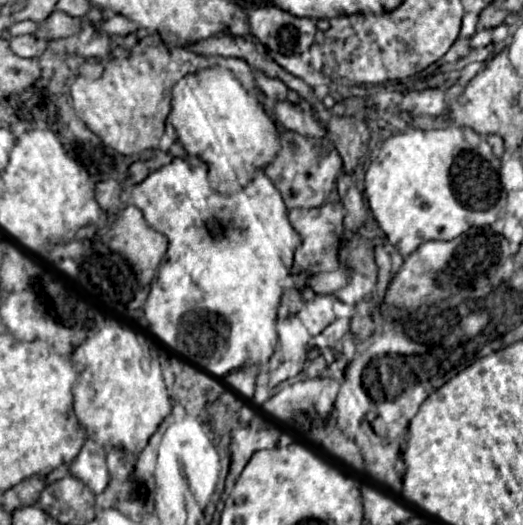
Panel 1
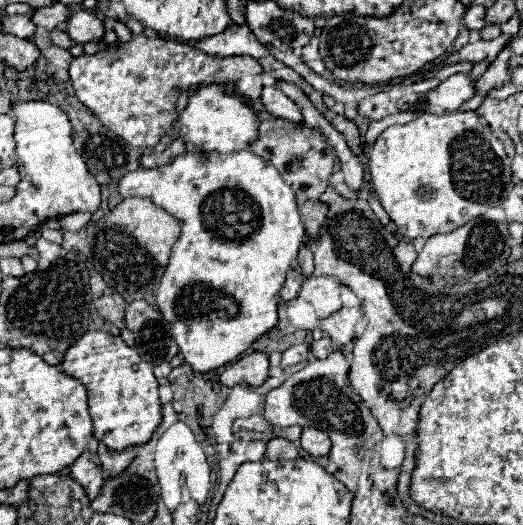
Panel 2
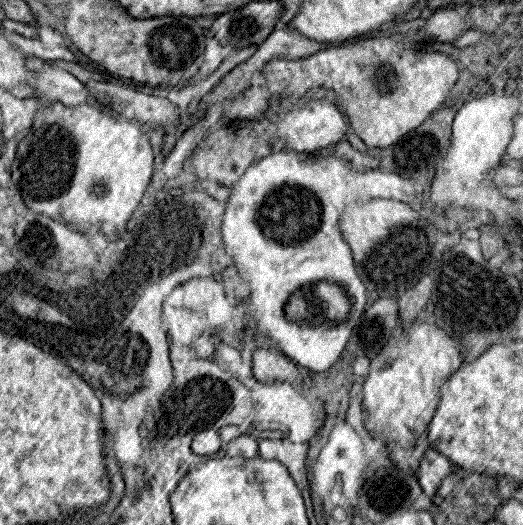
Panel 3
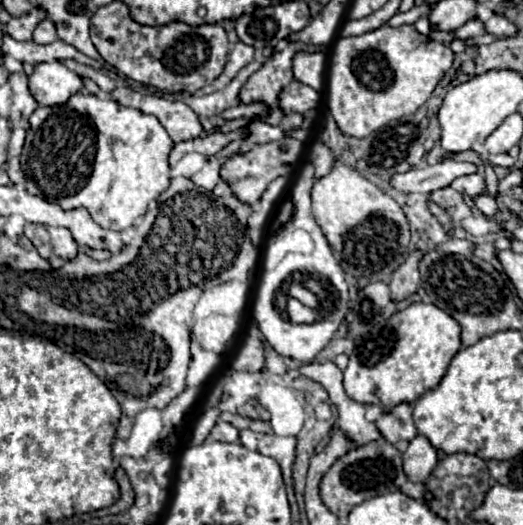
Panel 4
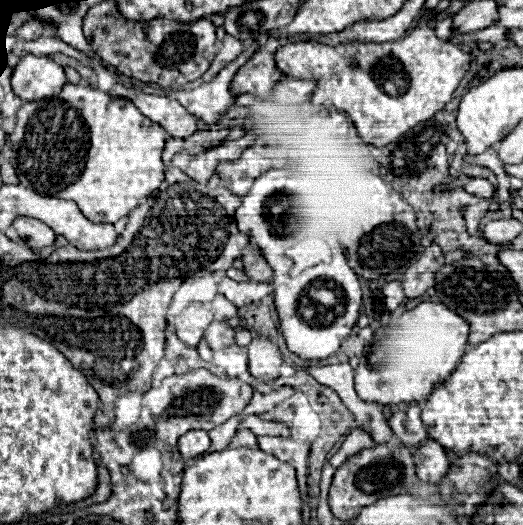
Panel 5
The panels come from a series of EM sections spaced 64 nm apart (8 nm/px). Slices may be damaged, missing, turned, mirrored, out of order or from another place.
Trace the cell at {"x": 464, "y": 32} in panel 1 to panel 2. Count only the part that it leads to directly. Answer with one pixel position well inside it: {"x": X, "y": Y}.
{"x": 474, "y": 17}

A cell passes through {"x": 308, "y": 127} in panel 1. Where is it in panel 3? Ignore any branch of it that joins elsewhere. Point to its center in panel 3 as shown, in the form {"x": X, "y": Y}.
{"x": 249, "y": 106}

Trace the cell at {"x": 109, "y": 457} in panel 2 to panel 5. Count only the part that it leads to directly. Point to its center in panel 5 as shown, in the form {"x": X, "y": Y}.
{"x": 406, "y": 422}

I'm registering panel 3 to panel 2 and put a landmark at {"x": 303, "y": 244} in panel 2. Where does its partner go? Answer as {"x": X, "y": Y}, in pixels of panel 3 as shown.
{"x": 219, "y": 244}

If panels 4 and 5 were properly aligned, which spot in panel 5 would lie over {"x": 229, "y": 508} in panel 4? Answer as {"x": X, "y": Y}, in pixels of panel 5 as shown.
{"x": 246, "y": 515}

